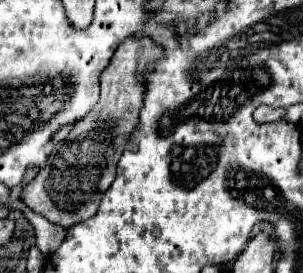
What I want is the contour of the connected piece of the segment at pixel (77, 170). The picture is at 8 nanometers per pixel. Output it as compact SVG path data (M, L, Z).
M129 36L119 44L111 64L101 74L101 96L95 108L83 120L75 122L71 136L55 146L57 150L47 158L41 172L23 188L21 200L31 210L63 228L71 228L97 212L103 194L115 180L115 166L121 152L135 124L139 124L147 66L159 58L163 58L163 46L157 46L149 36Z

